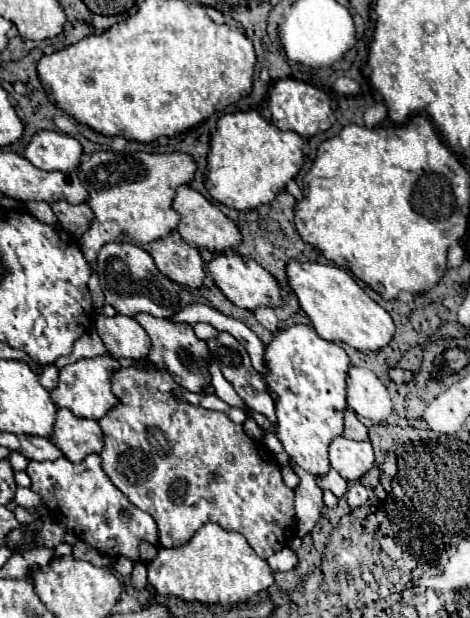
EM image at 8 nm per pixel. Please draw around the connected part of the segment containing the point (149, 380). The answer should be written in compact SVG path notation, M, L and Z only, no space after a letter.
M146 359L128 369L112 371L110 381L118 403L98 421L104 433L102 469L136 507L154 517L162 547L184 545L206 523L218 523L226 531L242 533L262 559L288 545L296 531L294 491L284 485L280 465L272 461L260 443L252 443L246 437L242 425L232 423L222 411L210 411L178 399L174 391L182 387L174 383L166 369Z

